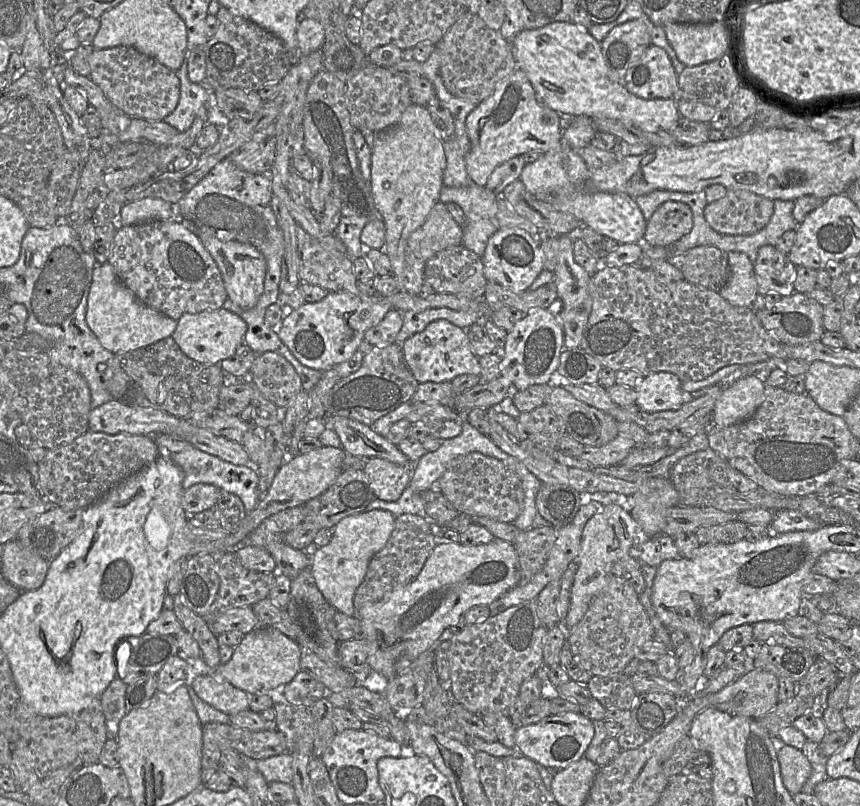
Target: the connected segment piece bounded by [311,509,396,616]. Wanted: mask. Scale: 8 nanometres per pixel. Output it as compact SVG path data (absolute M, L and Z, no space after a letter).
M379 509L347 516L334 526L330 542L318 547L311 557L311 571L316 585L326 601L337 611L355 616L355 592L366 575L370 560L386 545L395 518L390 511Z

